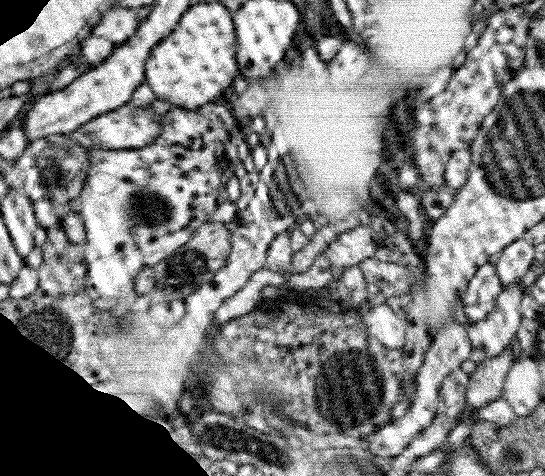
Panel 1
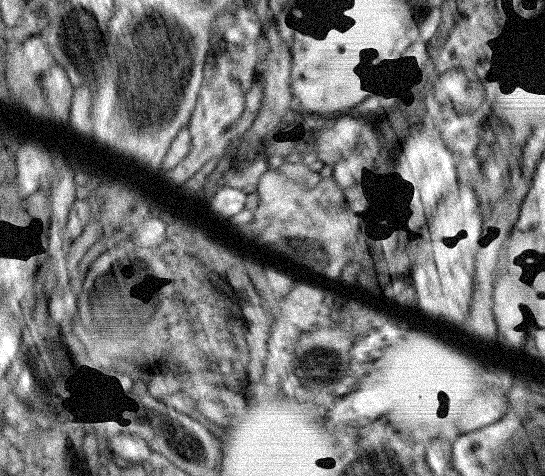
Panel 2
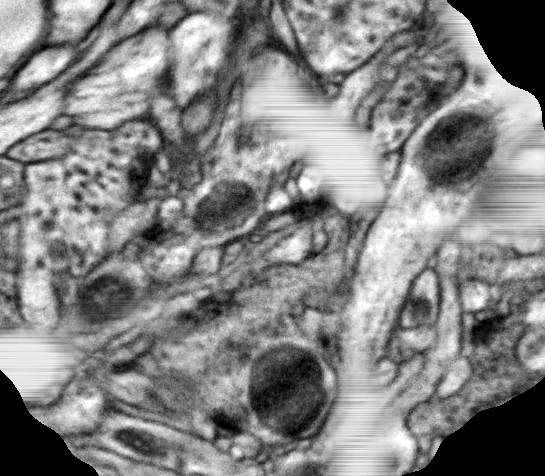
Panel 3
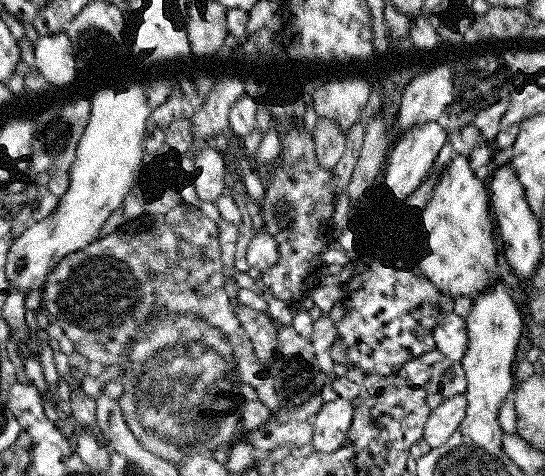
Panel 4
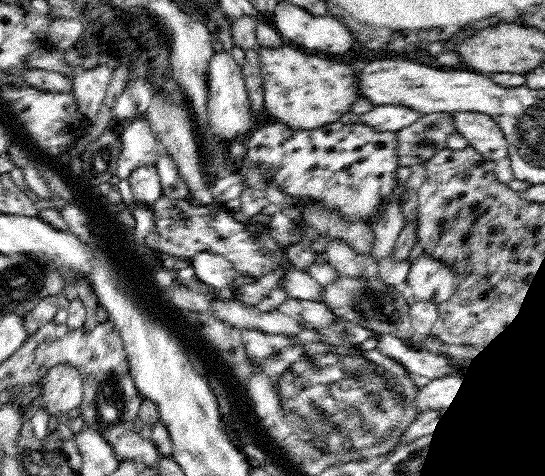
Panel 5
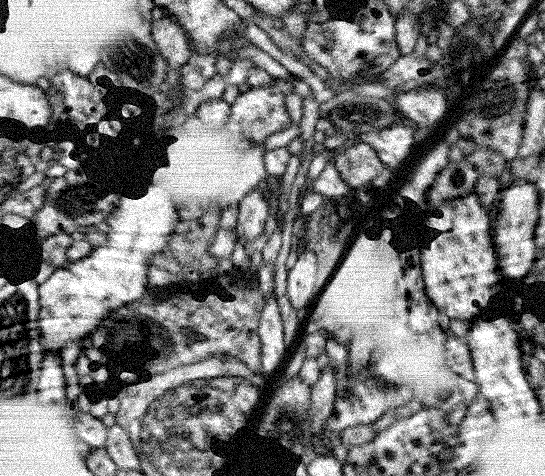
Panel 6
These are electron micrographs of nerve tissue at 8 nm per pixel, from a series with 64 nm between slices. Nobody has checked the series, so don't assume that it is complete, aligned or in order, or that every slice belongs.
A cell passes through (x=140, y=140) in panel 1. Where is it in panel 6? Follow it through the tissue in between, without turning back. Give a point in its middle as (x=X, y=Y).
(x=458, y=356)

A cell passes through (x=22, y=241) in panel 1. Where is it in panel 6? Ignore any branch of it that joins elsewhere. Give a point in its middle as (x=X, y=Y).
(x=476, y=434)

